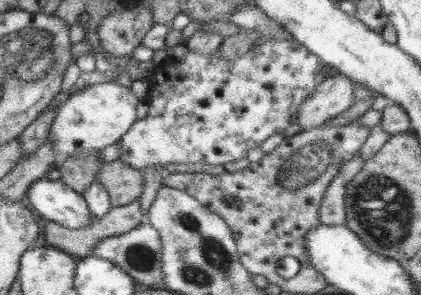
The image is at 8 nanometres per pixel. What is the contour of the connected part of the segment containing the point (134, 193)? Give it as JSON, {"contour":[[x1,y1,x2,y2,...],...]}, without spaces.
{"contour":[[120,159,105,163,95,175,95,180,105,185,111,199,111,207,132,203,143,195,143,170,134,169,120,162]]}

